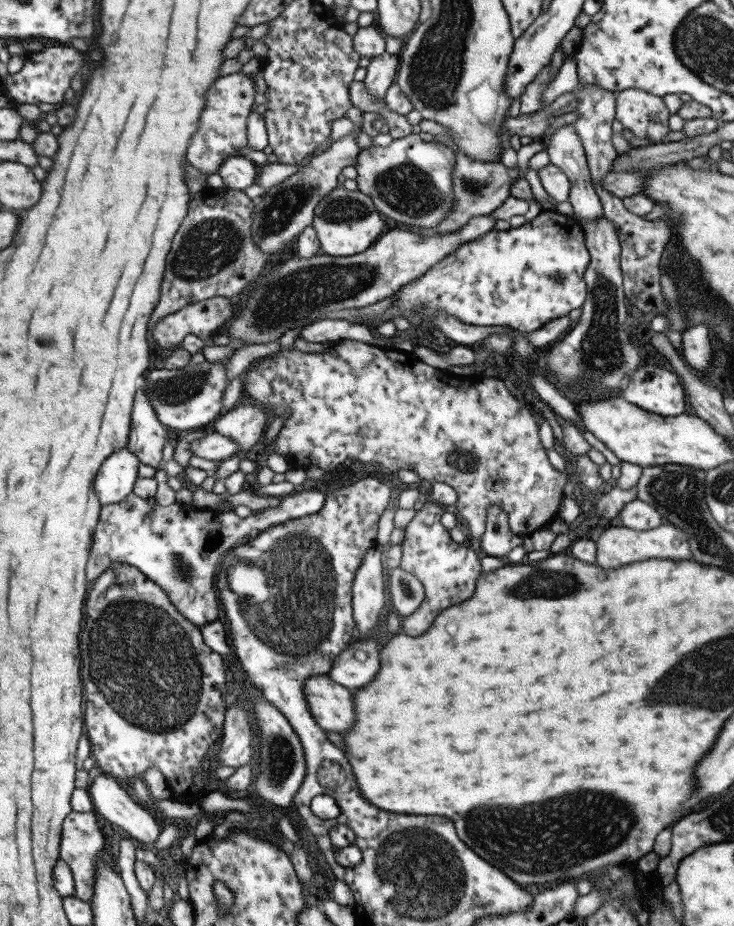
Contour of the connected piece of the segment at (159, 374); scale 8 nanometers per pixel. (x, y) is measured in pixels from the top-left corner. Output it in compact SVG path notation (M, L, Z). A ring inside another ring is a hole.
M231 356L224 363L210 363L207 360L199 365L188 365L183 369L166 370L153 369L147 371L145 375L145 393L151 405L155 408L158 420L165 426L178 430L200 429L209 426L215 419L225 413L222 405L222 396L229 384L226 381L226 371L224 366L230 361Z

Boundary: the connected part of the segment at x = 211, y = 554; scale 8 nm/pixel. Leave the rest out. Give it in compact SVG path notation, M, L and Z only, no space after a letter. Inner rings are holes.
M322 491L292 492L282 496L280 504L275 507L268 507L245 518L240 518L234 510L209 511L198 509L193 504L183 506L178 503L162 506L155 498L140 498L132 492L123 501L101 507L85 572L88 584L92 586L112 563L124 562L126 565L134 566L149 580L160 586L168 595L170 602L180 611L180 614L192 624L199 627L204 626L204 624L212 624L212 622L219 620L223 611L219 592L216 591L216 570L219 568L224 554L238 545L248 543L251 538L260 534L261 530L314 514L323 506L324 492Z

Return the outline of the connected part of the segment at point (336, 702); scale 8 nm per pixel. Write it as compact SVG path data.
M328 674L307 678L304 693L309 711L324 730L346 734L354 726L352 694Z

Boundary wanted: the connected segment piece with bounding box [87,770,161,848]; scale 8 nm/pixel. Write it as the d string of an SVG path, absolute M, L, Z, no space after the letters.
M95 770L87 792L98 816L103 816L108 822L122 828L140 846L153 848L155 840L161 834L159 828L161 820L150 813L141 802L132 799L130 791L122 789L115 777Z

